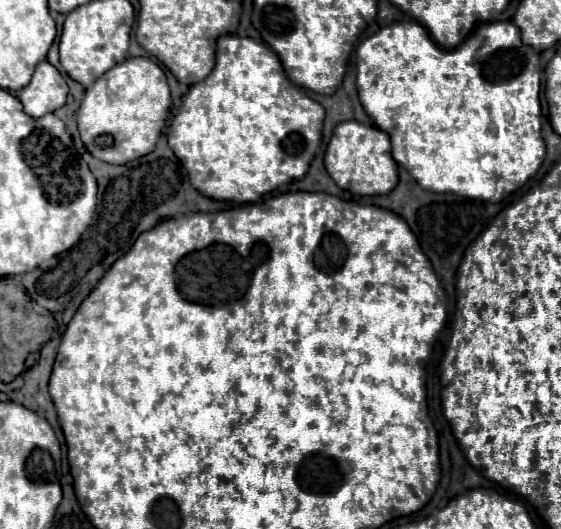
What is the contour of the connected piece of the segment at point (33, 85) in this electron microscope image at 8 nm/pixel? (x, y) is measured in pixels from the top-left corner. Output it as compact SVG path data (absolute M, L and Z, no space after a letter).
M41 61L33 73L33 79L27 87L17 91L19 101L25 107L25 113L31 117L43 117L65 105L67 83L63 75L49 63Z

